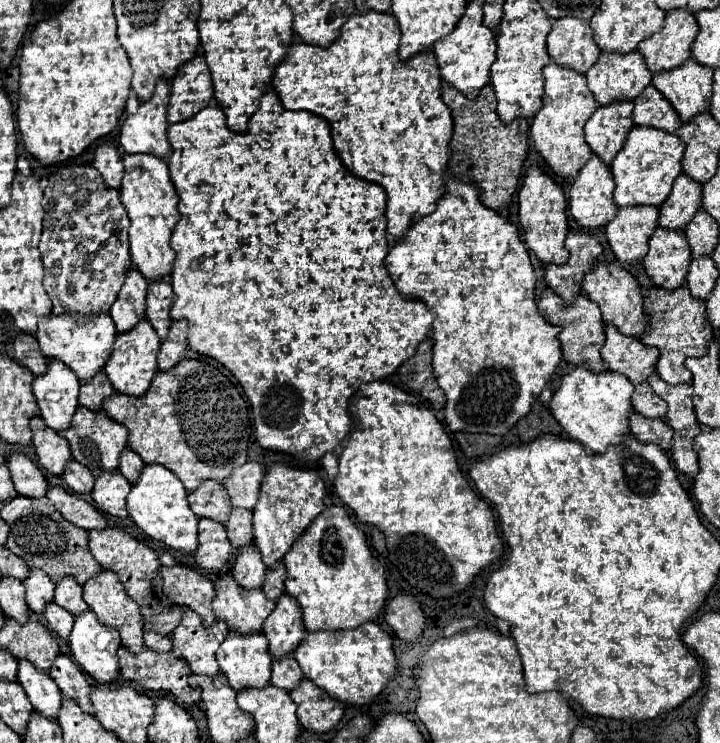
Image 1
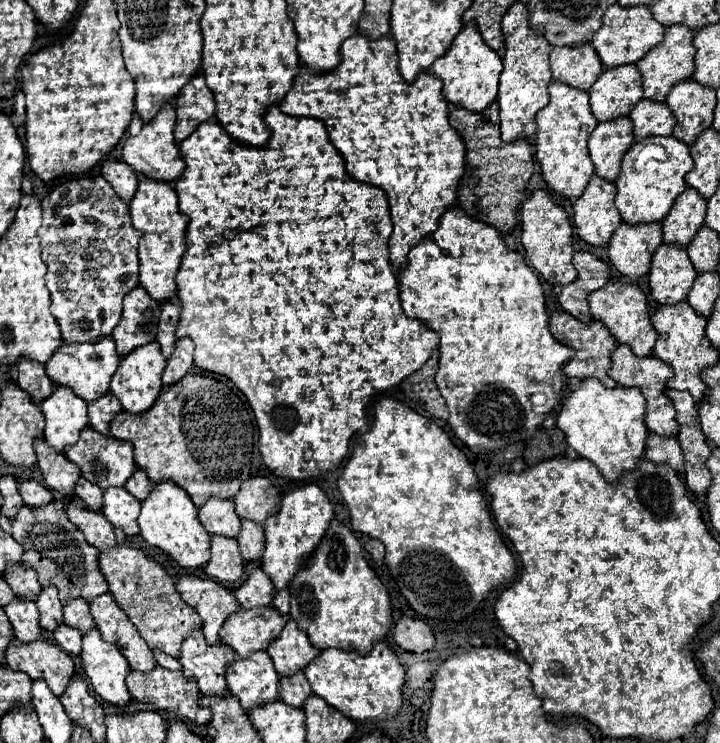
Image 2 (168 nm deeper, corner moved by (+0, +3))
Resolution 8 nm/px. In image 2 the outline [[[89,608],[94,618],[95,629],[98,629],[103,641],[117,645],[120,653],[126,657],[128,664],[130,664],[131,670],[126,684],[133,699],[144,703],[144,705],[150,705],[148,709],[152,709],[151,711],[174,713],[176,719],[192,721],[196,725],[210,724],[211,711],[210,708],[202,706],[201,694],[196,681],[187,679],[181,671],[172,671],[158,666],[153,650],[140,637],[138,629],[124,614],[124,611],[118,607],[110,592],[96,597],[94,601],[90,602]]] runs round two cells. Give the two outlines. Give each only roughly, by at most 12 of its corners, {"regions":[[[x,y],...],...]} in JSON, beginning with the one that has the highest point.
{"regions":[[[110,592],[89,608],[103,641],[117,645],[131,670],[151,673],[153,650]],[[159,666],[130,670],[133,699],[196,725],[211,722],[198,684]]]}

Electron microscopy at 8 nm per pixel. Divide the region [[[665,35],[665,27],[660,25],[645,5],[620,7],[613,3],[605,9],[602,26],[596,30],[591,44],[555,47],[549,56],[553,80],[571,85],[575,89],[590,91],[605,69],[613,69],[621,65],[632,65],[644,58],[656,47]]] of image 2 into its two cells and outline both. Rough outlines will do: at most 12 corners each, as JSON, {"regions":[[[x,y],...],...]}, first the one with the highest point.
{"regions":[[[645,5],[605,9],[591,41],[605,69],[632,65],[665,35]],[[592,44],[553,46],[553,80],[582,91],[605,71]]]}

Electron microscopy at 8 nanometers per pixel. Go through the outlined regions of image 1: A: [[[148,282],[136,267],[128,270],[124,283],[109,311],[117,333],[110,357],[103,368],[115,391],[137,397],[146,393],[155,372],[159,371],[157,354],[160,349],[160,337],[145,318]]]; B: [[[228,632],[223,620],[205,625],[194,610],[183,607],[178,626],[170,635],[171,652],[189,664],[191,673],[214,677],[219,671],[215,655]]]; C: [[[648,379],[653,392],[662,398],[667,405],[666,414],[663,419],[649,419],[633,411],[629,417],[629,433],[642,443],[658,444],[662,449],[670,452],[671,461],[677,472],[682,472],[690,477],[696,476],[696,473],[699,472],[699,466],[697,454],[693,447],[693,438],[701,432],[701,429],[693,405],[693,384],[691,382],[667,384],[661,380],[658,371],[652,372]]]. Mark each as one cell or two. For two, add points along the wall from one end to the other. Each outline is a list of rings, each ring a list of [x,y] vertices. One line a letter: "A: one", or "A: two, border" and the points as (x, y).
A: two, border (144, 318), (142, 317), (126, 331), (117, 332)
B: one
C: two, border (663, 418), (673, 429), (670, 451)

